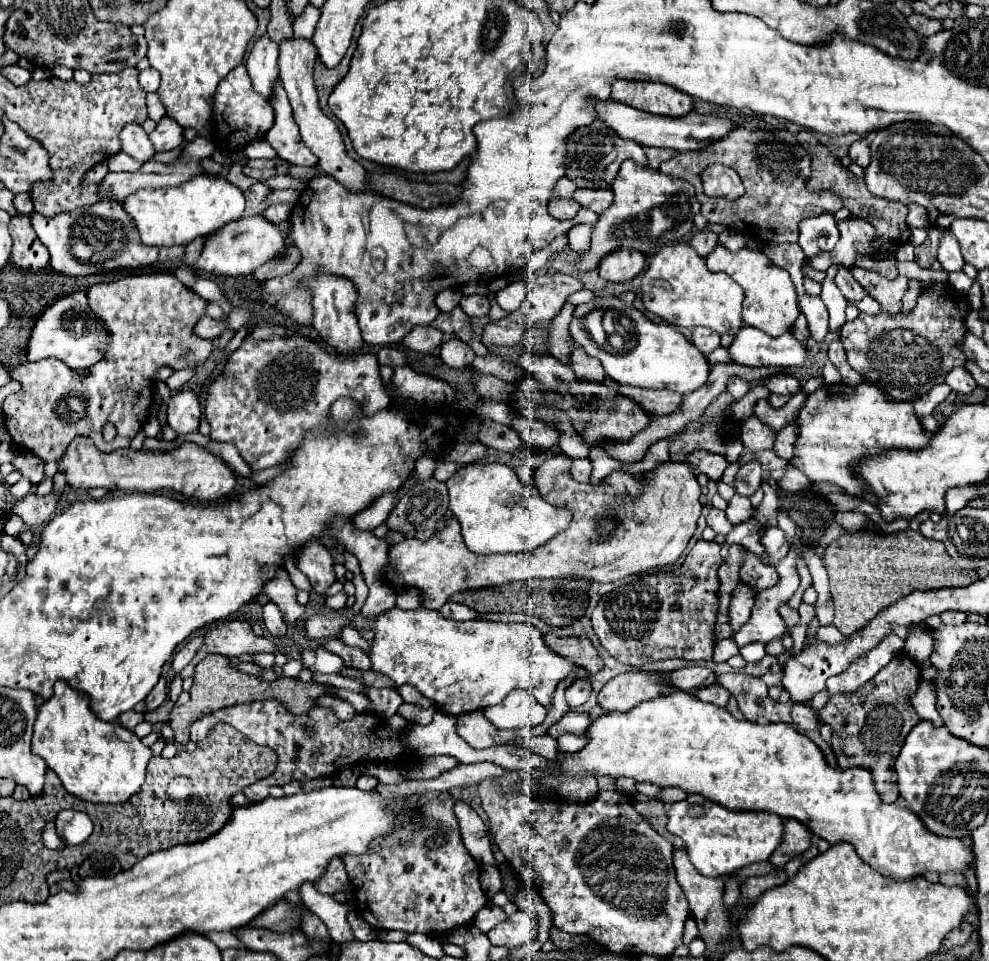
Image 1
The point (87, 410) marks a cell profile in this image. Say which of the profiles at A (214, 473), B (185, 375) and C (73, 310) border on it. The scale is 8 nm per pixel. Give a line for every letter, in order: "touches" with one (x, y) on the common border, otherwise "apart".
A: touches (95, 446)
B: touches (186, 368)
C: touches (96, 362)

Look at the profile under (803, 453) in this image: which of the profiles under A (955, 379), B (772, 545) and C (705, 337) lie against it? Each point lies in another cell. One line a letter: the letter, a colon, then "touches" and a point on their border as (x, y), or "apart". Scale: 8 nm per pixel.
A: apart
B: apart
C: apart

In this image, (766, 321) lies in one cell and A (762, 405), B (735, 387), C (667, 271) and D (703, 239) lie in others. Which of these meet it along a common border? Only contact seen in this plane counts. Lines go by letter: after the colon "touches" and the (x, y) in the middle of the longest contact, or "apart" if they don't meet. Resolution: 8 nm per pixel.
A: apart
B: apart
C: touches (734, 281)
D: touches (711, 251)

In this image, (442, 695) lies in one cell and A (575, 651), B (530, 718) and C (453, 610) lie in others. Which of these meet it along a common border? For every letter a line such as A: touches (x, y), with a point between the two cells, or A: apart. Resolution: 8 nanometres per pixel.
A: touches (557, 653)
B: touches (519, 689)
C: touches (455, 620)

